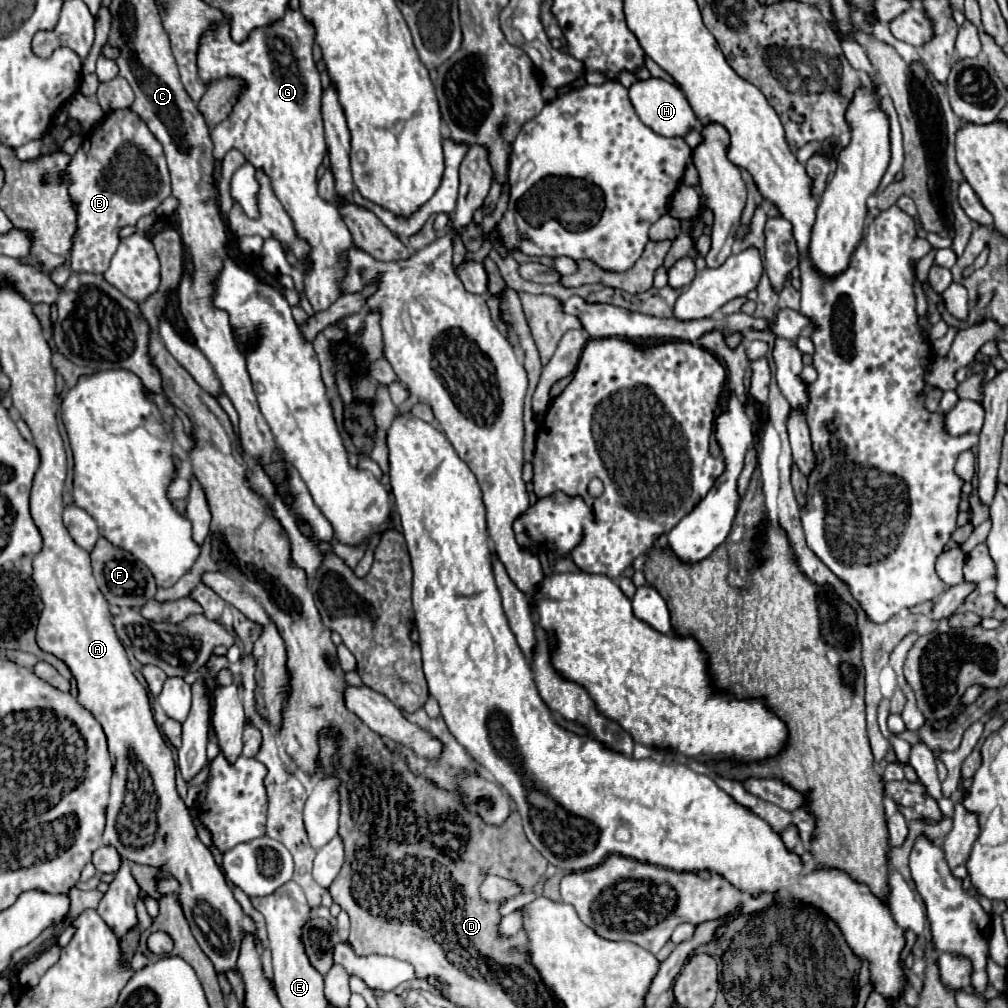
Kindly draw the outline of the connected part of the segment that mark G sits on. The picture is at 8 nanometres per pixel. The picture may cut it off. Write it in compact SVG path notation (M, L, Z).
M300 8L286 10L282 20L276 20L268 26L256 28L250 32L250 36L242 42L234 42L230 36L230 22L222 20L216 28L206 30L200 36L198 42L198 76L204 84L212 84L222 78L240 78L244 82L238 100L232 106L232 112L226 120L222 120L218 126L210 130L210 138L214 142L214 158L222 160L224 154L232 148L240 150L248 162L252 162L258 170L262 170L274 188L276 198L288 212L288 216L294 220L296 232L306 238L312 246L312 270L304 274L306 284L306 296L314 310L326 310L338 296L340 296L340 278L346 272L346 266L342 262L342 252L346 252L352 246L352 236L340 218L340 212L334 204L324 202L316 192L316 172L324 162L326 156L326 142L324 142L324 128L320 118L320 72L316 68L316 62L312 58L312 46L314 46L314 26L302 16Z

